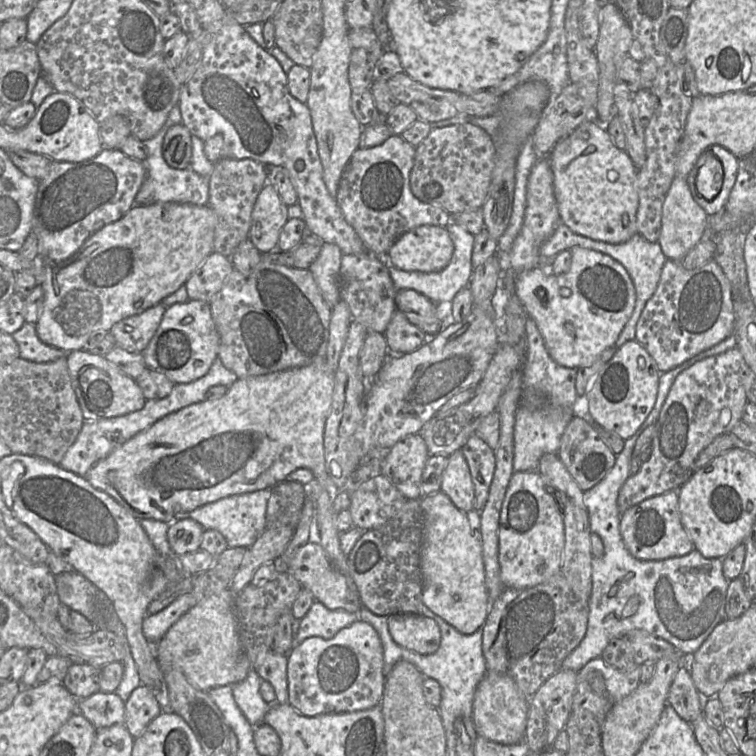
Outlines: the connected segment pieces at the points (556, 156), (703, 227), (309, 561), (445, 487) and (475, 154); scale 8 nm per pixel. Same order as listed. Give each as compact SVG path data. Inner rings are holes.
M585 120L554 145L548 158L560 222L574 233L611 244L624 243L637 233L638 170L626 150L615 146L605 125Z
M676 175L663 203L661 232L658 239L667 259L682 260L707 235L708 218L709 215L693 198L687 176Z
M308 541L302 545L287 562L286 570L301 584L302 588L311 592L314 601L319 601L326 608L345 610L350 613L358 613L361 609L362 604L354 586L332 565L319 543Z
M461 449L448 457L447 466L442 474L440 491L463 512L474 511L474 485Z
M471 121L434 128L416 147L410 173L411 191L420 201L439 206L451 216L481 208L488 196L495 154L492 136Z

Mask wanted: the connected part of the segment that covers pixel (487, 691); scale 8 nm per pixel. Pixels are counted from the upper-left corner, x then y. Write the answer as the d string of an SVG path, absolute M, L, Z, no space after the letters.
M487 672L479 682L473 699L472 722L478 736L503 745L525 741L529 699L507 675Z

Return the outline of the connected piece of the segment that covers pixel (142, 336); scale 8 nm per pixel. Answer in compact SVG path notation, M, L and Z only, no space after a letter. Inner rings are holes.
M159 303L114 324L109 332L116 346L130 353L142 353L160 325L165 310L166 307Z

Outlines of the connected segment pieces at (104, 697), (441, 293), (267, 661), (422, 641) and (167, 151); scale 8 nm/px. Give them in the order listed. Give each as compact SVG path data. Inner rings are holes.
M97 691L85 699L77 699L77 711L98 729L124 724L125 702L115 693Z
M452 220L447 225L447 230L454 244L454 251L449 264L438 272L420 272L420 271L404 271L389 263L385 259L385 264L388 267L390 277L397 291L404 289L413 289L435 304L441 302L452 302L455 295L465 287L469 287L469 283L473 273L472 266L472 251L474 247L475 235L468 232L455 220Z
M273 650L266 653L259 666L254 666L261 680L269 682L275 692L277 704L288 703L287 655Z
M418 614L387 616L388 631L402 648L418 654L434 653L440 645L440 629L436 622Z
M182 124L171 126L162 143L162 154L169 166L176 169L190 167L192 155L192 134Z

